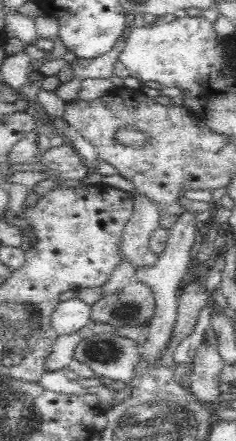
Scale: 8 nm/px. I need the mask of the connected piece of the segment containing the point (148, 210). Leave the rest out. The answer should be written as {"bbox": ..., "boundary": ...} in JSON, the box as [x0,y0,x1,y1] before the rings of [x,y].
{"bbox":[122,190,161,266],"boundary":[[[138,190],[130,193],[133,196],[133,215],[124,228],[122,258],[144,266],[143,256],[149,251],[150,236],[156,228],[161,227],[160,209],[144,193]]]}

